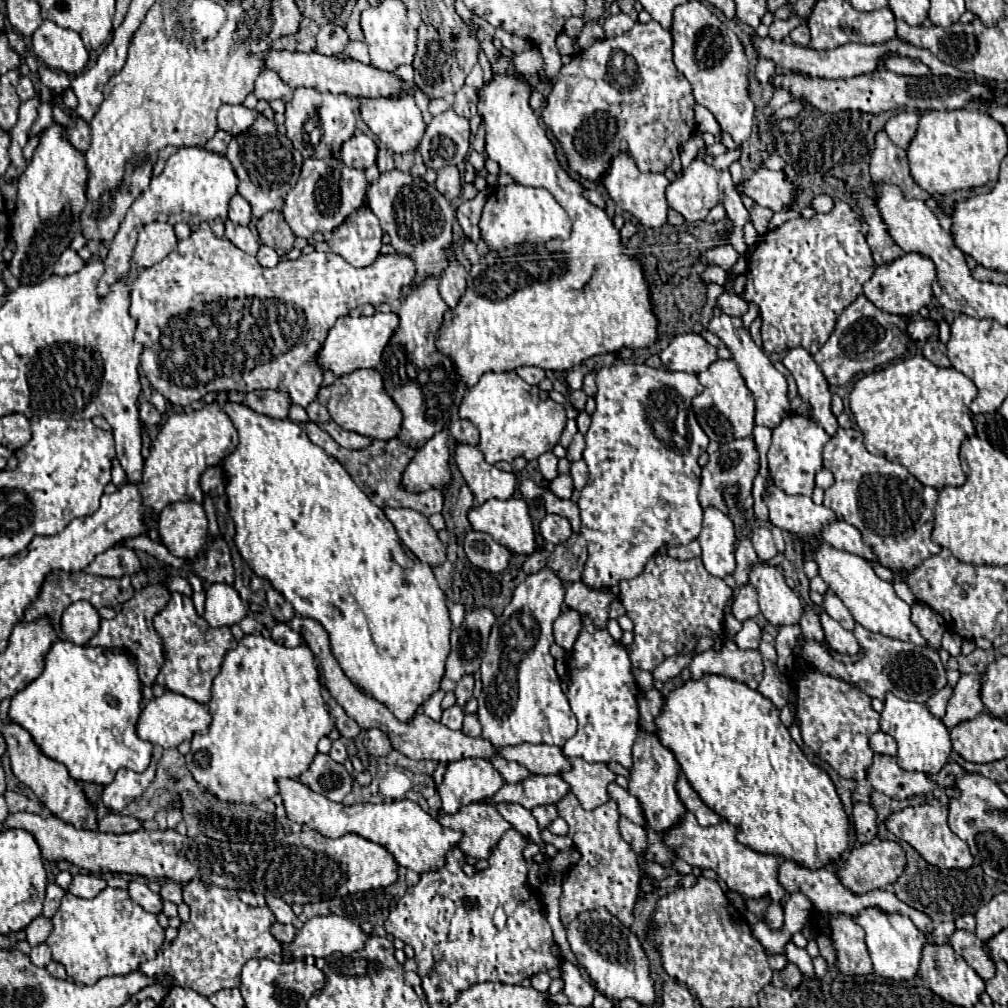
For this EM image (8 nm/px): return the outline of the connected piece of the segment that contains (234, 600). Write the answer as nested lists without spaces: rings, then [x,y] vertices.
[[[214,583],[206,591],[206,613],[204,619],[210,627],[230,627],[246,615],[240,595],[234,587],[224,583]]]

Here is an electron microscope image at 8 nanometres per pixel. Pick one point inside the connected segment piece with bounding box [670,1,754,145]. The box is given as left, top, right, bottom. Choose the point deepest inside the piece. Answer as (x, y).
(706, 52)

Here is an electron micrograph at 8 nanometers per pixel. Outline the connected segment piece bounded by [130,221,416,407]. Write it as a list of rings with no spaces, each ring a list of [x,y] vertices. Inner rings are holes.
[[[202,221],[198,225],[196,231],[192,231],[192,235],[188,239],[178,241],[178,247],[158,265],[144,269],[138,279],[130,285],[130,295],[132,295],[132,305],[130,305],[130,315],[138,321],[136,327],[136,341],[142,343],[144,351],[140,357],[140,367],[146,373],[148,381],[152,383],[152,389],[156,389],[158,393],[162,393],[172,405],[190,405],[192,401],[198,401],[200,397],[204,397],[206,393],[220,393],[220,391],[242,391],[242,393],[250,393],[256,389],[272,389],[272,391],[284,391],[290,397],[292,405],[300,405],[300,407],[308,407],[308,403],[312,403],[318,395],[320,383],[322,383],[322,371],[318,367],[314,367],[314,355],[318,353],[328,329],[336,323],[338,317],[346,315],[350,309],[356,309],[360,305],[374,305],[380,307],[382,303],[392,303],[398,299],[406,297],[406,287],[410,287],[414,283],[416,277],[416,265],[414,259],[410,255],[378,255],[378,259],[362,269],[352,267],[350,263],[346,263],[340,255],[336,253],[310,253],[310,255],[300,255],[296,261],[280,261],[274,269],[266,269],[262,267],[256,257],[246,255],[244,251],[240,251],[238,247],[234,247],[226,237],[218,239],[214,235],[214,231],[210,229],[210,225],[206,221]]]

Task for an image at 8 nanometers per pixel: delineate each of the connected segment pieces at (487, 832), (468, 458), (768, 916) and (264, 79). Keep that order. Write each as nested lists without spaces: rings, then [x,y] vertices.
[[[470,803],[466,807],[462,807],[456,815],[440,815],[438,821],[448,827],[448,829],[456,829],[462,831],[464,837],[458,843],[458,847],[466,853],[472,855],[476,859],[488,859],[492,849],[498,845],[498,841],[502,839],[502,835],[512,829],[510,823],[506,823],[506,819],[502,819],[502,815],[496,811],[496,807],[492,803]]]
[[[456,443],[454,461],[466,479],[468,487],[474,493],[476,503],[484,503],[488,499],[508,499],[516,489],[514,473],[506,473],[496,469],[494,465],[484,461],[484,455],[476,445]]]
[[[770,901],[770,905],[768,905],[766,911],[764,911],[764,923],[766,923],[772,931],[782,929],[782,925],[784,925],[784,907],[782,907],[782,903]]]
[[[264,69],[262,75],[256,79],[256,87],[254,87],[254,95],[258,99],[264,99],[264,101],[274,101],[274,99],[280,99],[284,103],[288,103],[294,95],[294,89],[280,79],[280,75],[272,69]]]

